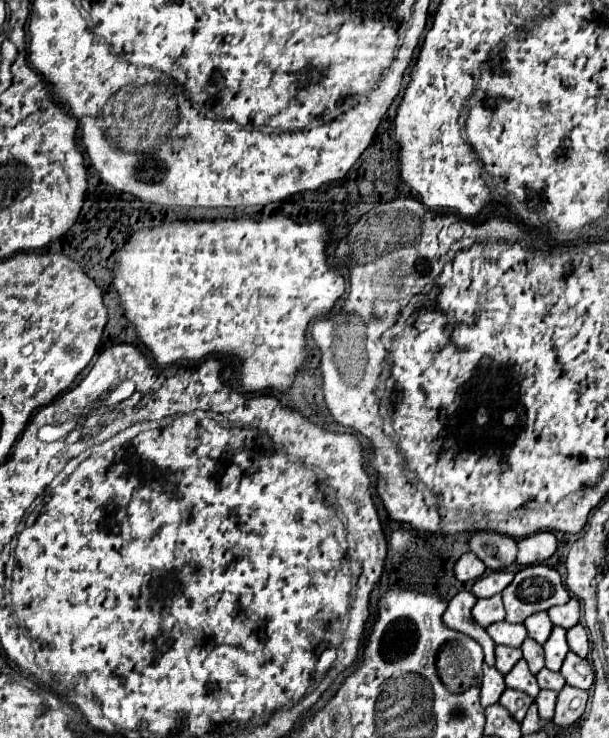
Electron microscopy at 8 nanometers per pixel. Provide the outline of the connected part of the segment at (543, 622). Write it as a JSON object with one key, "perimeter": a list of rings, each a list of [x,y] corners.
{"perimeter":[[[536,613],[536,615],[530,615],[526,621],[524,621],[526,629],[528,629],[528,637],[532,637],[534,641],[538,641],[540,645],[548,639],[550,631],[552,631],[552,621],[548,617],[548,613]]]}

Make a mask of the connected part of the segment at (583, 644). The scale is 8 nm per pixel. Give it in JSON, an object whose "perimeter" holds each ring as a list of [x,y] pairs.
{"perimeter":[[[580,623],[568,631],[568,645],[576,655],[580,655],[580,657],[588,655],[588,635]]]}

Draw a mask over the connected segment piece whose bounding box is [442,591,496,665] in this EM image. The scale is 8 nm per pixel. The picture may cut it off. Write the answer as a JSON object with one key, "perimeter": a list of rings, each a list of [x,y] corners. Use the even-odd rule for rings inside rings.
{"perimeter":[[[460,591],[452,597],[452,601],[448,603],[448,609],[442,615],[442,621],[448,625],[448,629],[460,631],[468,637],[472,637],[474,641],[478,641],[484,649],[484,661],[488,665],[494,665],[494,641],[492,637],[486,633],[486,629],[482,625],[478,625],[472,619],[470,609],[474,607],[476,597],[470,591]]]}

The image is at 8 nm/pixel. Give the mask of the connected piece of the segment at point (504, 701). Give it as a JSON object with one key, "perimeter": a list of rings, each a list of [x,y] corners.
{"perimeter":[[[506,689],[500,697],[500,705],[506,707],[510,711],[510,715],[516,719],[516,721],[522,721],[528,707],[532,705],[534,699],[530,699],[526,693],[522,691],[514,691],[514,689]]]}

